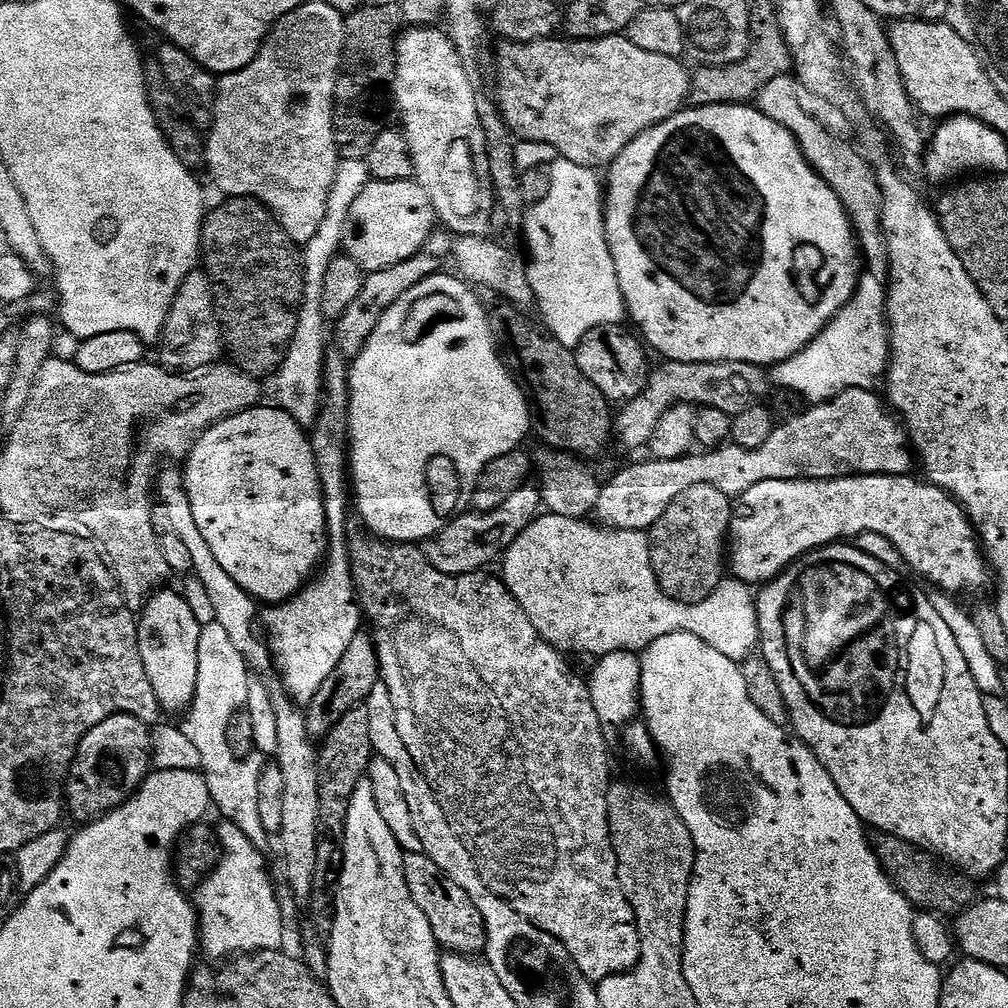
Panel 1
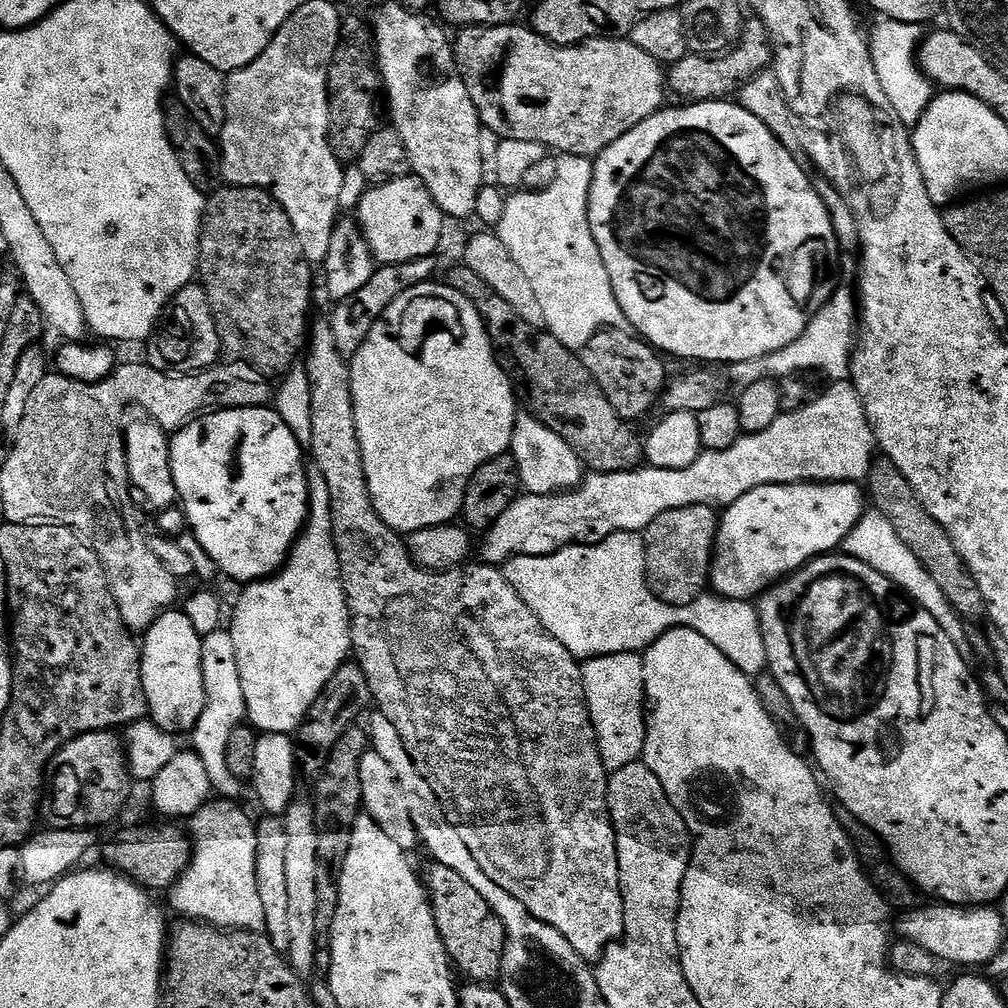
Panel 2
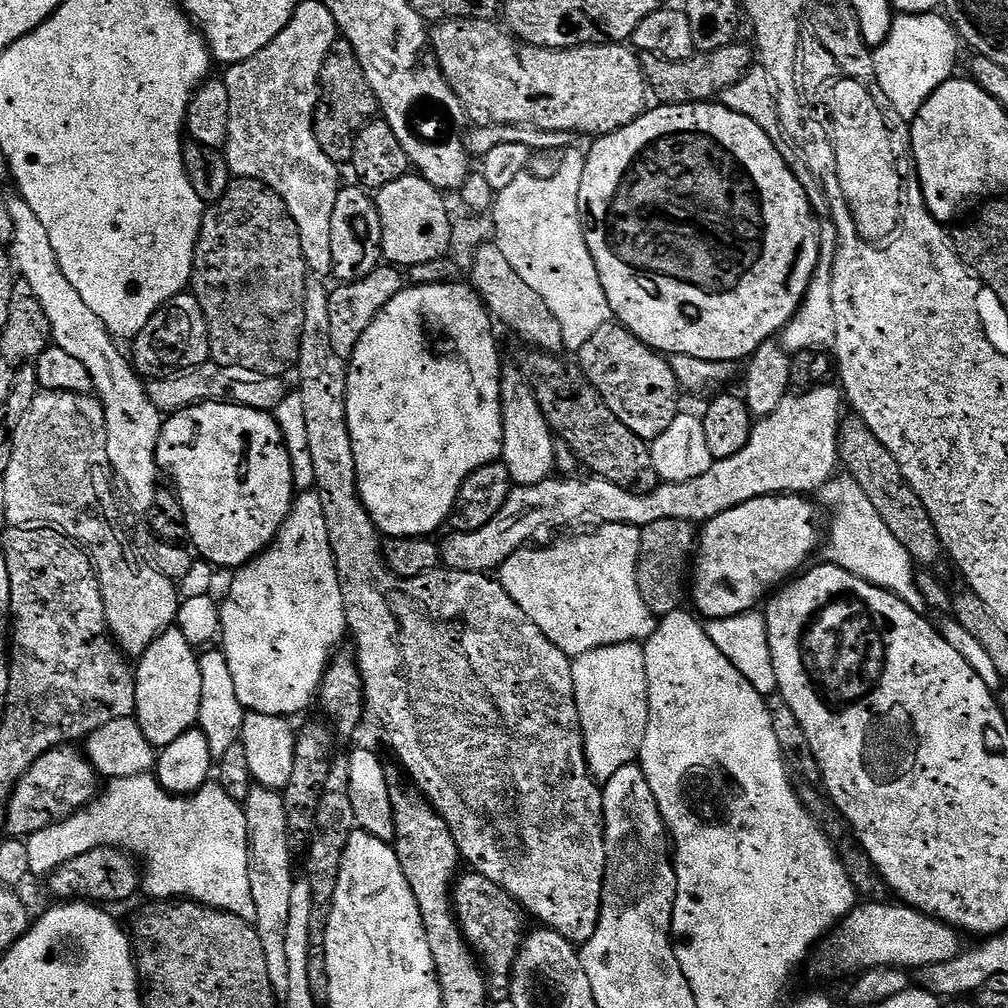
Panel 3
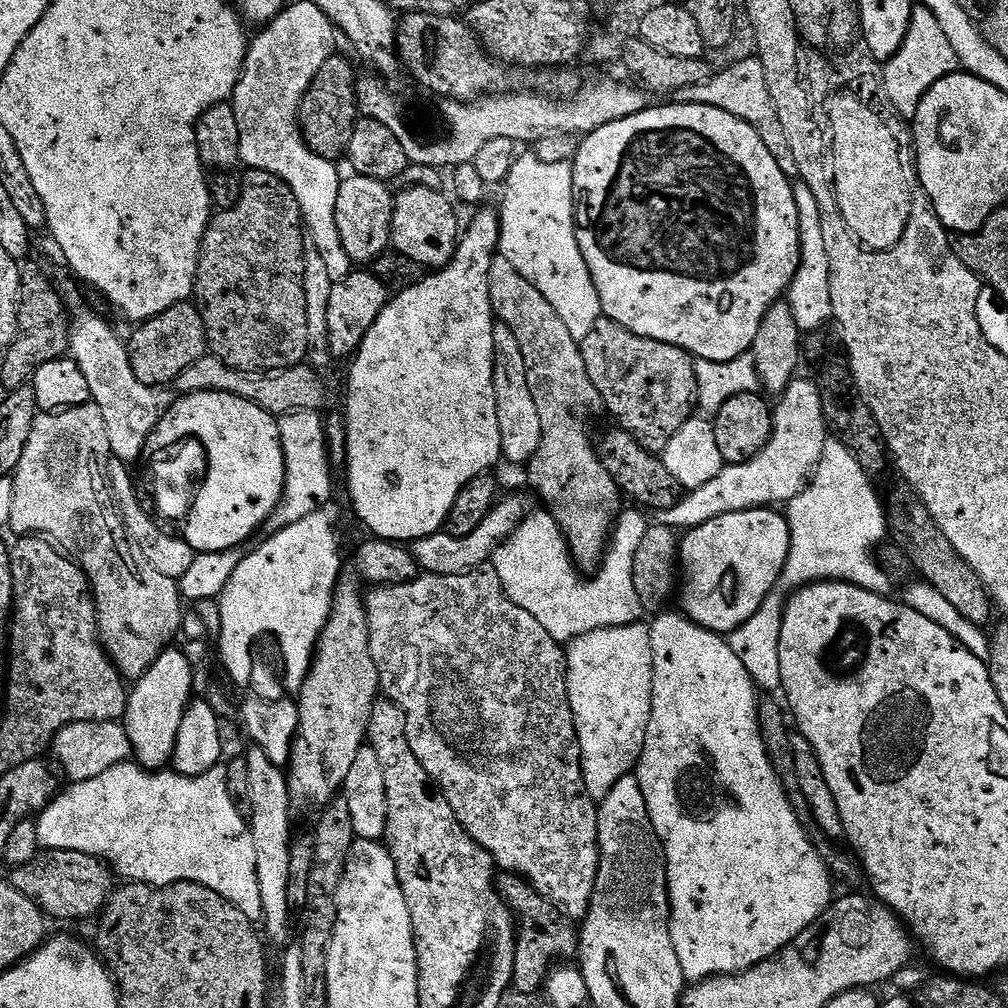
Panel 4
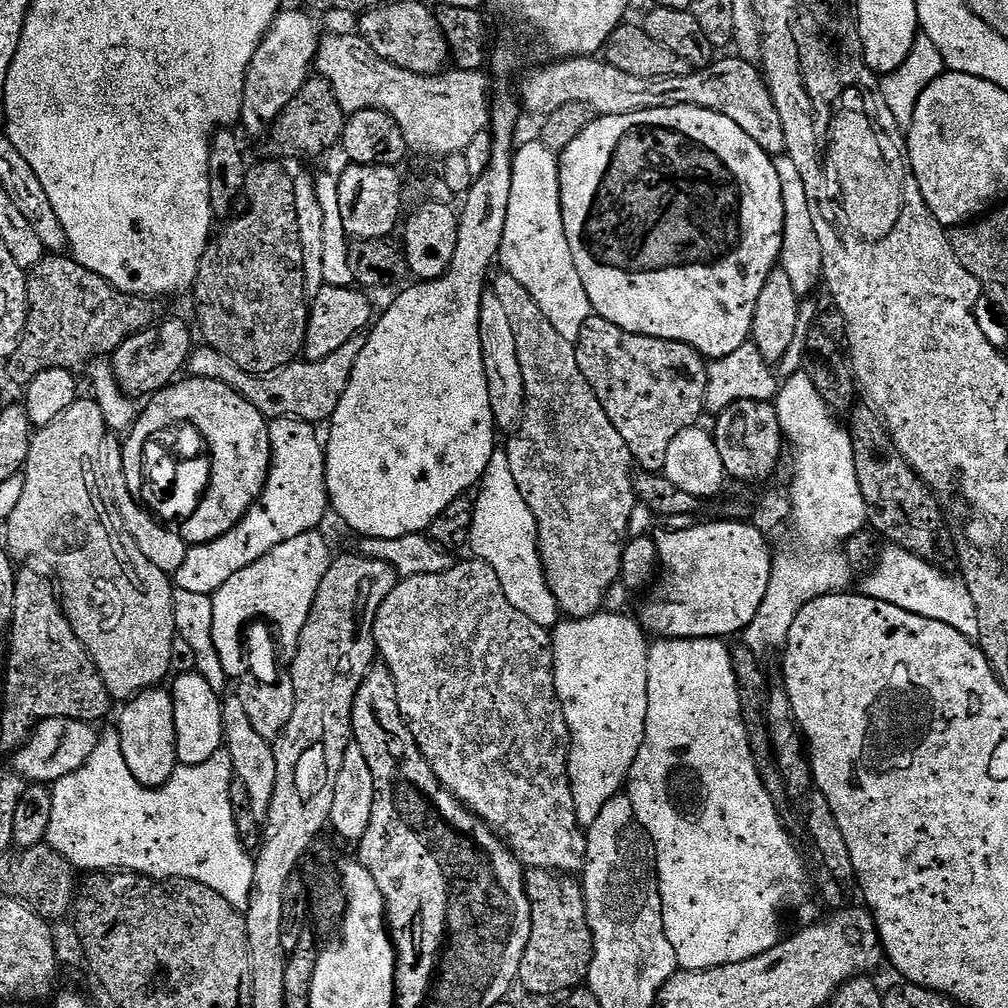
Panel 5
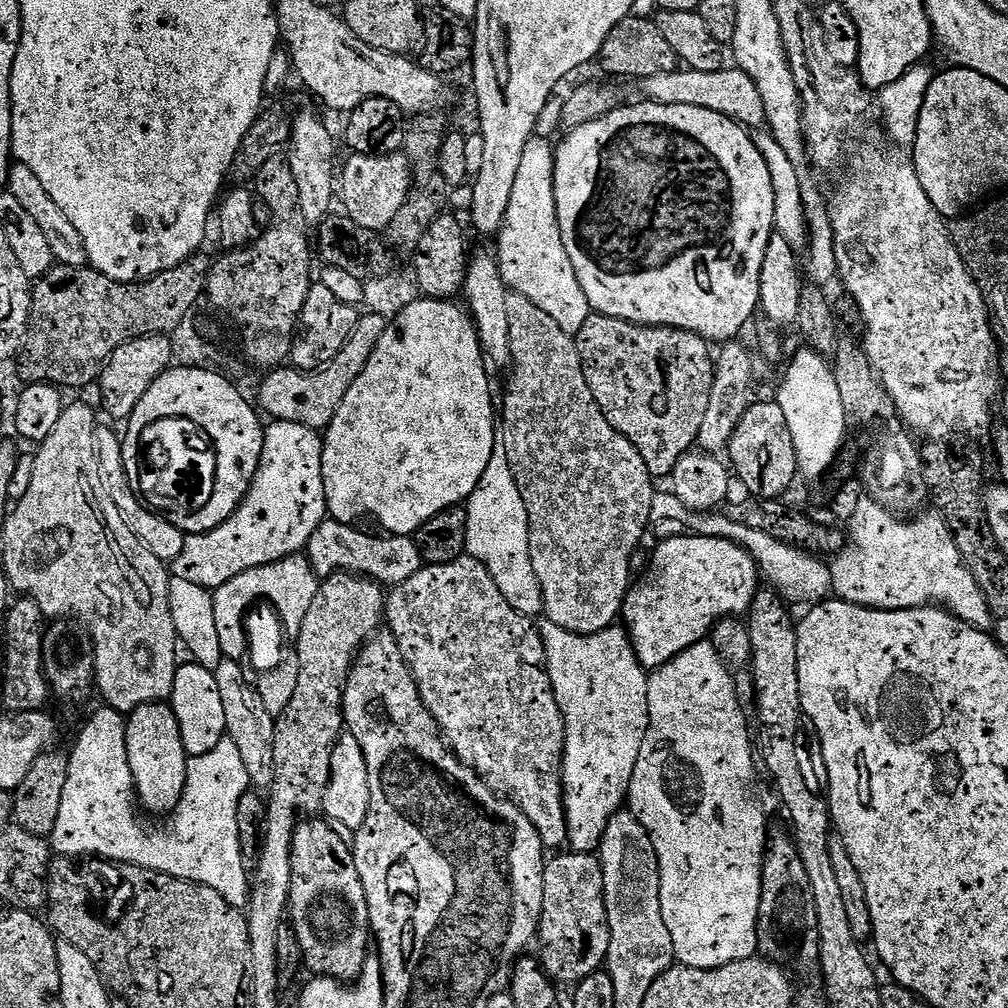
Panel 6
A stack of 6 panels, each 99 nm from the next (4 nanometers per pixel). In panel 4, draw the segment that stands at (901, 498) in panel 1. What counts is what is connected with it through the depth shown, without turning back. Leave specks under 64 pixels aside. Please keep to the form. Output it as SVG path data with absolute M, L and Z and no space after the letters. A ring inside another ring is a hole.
M772 506L722 514L722 518L687 529L680 541L683 615L698 626L721 634L742 626L754 618L766 594L775 589L789 550L788 517Z

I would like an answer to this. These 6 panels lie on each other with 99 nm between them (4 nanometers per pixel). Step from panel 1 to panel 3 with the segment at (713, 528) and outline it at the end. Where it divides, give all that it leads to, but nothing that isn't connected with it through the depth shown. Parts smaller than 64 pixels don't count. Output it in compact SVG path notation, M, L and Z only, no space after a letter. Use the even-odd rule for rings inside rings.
M662 518L662 522L650 522L640 528L640 557L638 558L638 590L642 590L642 598L646 606L650 606L652 613L658 618L681 611L680 604L686 600L686 589L690 584L690 565L694 560L694 553L698 547L698 528L689 520L682 518Z

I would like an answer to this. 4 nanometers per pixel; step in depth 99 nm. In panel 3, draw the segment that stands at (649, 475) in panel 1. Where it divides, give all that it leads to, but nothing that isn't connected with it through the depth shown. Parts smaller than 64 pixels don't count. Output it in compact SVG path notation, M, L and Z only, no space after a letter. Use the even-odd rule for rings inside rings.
M824 384L821 388L809 388L789 394L782 406L774 414L763 417L753 427L748 444L725 460L712 463L706 474L698 474L698 478L690 478L690 482L681 484L660 483L650 493L632 492L629 488L618 486L609 480L587 478L588 480L572 480L576 478L549 478L534 486L513 487L506 498L506 506L482 526L482 530L473 532L453 531L452 536L442 540L443 567L453 568L459 572L495 573L519 548L536 545L543 546L553 539L563 528L572 530L595 530L605 528L607 524L635 524L643 526L650 522L662 522L662 518L682 518L691 524L703 525L731 508L742 506L742 502L750 502L763 496L781 494L812 494L823 488L827 480L837 475L841 467L839 454L839 432L842 421L840 407L845 407L846 400L839 387Z

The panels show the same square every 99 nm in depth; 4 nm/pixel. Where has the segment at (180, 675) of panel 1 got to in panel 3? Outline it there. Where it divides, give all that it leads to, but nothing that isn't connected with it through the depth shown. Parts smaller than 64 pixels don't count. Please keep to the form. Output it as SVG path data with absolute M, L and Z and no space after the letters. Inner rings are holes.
M173 626L139 657L136 673L134 718L157 750L170 746L182 734L197 727L202 706L202 670L197 649Z

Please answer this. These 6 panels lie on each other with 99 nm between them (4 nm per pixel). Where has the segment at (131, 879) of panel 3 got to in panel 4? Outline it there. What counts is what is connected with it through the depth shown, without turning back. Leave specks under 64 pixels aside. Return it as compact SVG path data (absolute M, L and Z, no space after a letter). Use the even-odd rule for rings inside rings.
M74 850L41 851L26 866L11 869L10 882L40 907L45 917L56 920L88 920L99 917L114 891L114 873L103 860Z

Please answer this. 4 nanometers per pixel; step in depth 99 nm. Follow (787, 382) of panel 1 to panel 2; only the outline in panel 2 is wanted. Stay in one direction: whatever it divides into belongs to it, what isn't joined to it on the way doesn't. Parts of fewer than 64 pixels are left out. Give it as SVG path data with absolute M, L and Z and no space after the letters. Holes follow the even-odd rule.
M837 287L823 306L813 311L806 330L782 350L757 360L749 360L739 365L738 372L748 376L749 381L765 378L783 378L797 374L816 374L821 372L832 382L840 382L849 375L852 354L858 343L858 296L848 288Z

